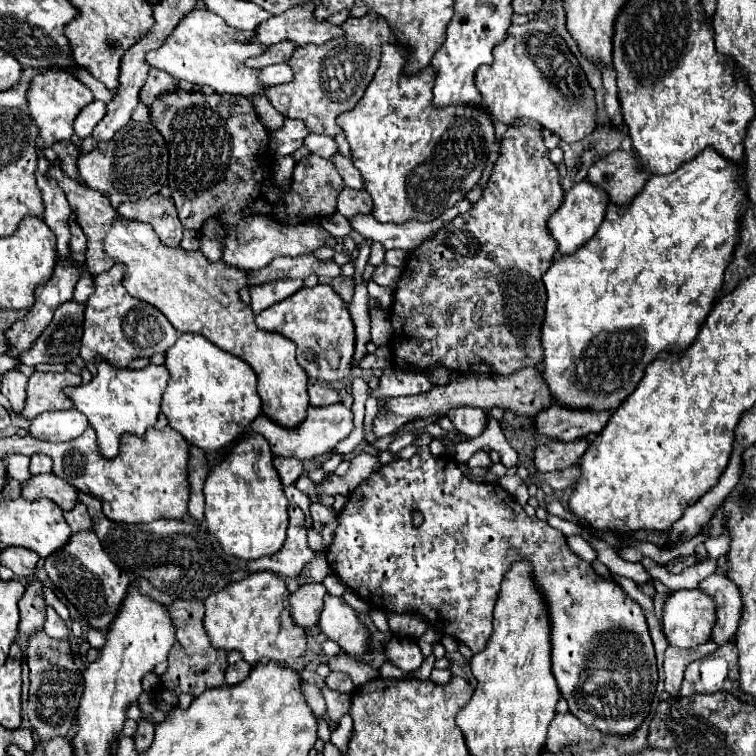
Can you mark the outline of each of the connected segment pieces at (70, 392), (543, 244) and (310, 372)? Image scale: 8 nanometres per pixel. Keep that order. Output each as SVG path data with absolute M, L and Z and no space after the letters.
M96 359L96 369L98 373L90 383L64 387L62 391L66 391L66 397L72 399L74 407L86 415L88 423L96 431L100 455L112 459L118 455L122 433L144 435L148 427L154 427L160 413L162 393L168 385L168 371L164 365L148 365L144 369L118 369L106 363L106 359Z
M518 123L518 127L508 127L508 131L500 139L500 153L498 161L494 165L494 171L482 191L482 199L474 203L474 207L462 215L456 215L452 221L444 223L442 229L438 229L426 243L416 247L406 261L406 269L402 273L402 279L398 283L398 289L394 293L394 305L390 309L390 321L394 327L390 347L394 349L394 357L400 369L412 369L422 371L434 363L442 363L448 369L456 369L460 373L496 373L496 375L510 375L522 367L536 367L542 361L542 345L540 345L540 323L544 319L544 303L546 303L546 289L542 283L542 275L552 265L554 253L556 253L556 241L550 237L546 229L546 221L550 215L562 205L564 191L560 187L560 175L556 165L548 157L548 149L544 145L542 127L534 127L534 123Z
M330 285L302 287L284 301L260 311L256 325L264 331L276 331L296 343L298 365L308 377L332 383L348 377L354 355L354 323L348 313L348 305L338 297Z

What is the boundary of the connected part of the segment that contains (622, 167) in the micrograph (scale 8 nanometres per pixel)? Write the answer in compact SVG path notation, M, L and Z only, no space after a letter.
M622 149L598 159L588 171L588 181L606 191L608 201L614 205L630 203L642 191L648 177L648 171L636 161L636 155Z

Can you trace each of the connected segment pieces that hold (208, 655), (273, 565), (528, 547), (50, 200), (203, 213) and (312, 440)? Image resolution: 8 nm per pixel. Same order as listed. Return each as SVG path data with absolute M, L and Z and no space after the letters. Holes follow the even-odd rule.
M176 599L168 607L172 621L176 625L176 641L168 655L168 671L162 675L162 685L172 689L174 693L190 693L200 695L204 689L210 687L222 687L224 685L224 673L228 667L226 653L222 649L214 649L210 645L210 639L202 627L204 619L204 603L200 599Z
M290 505L288 513L290 513L290 525L284 547L270 557L250 561L246 565L248 573L272 571L280 577L296 577L302 571L304 563L308 563L314 557L314 551L306 543L306 525L302 509L298 505Z
M428 433L418 435L414 441L418 449L412 459L398 459L378 467L350 493L348 503L336 519L338 527L326 551L330 569L370 607L384 613L420 615L428 627L444 635L448 633L474 653L480 653L492 635L492 611L506 571L516 561L528 559L534 583L548 609L552 673L562 697L568 701L570 713L604 733L632 733L650 713L658 683L654 647L642 607L612 579L604 579L590 563L574 555L566 545L564 533L538 517L526 515L508 491L496 485L478 485L458 465L448 467L448 457L432 455L428 449L432 439ZM414 513L424 515L420 525L412 523Z
M38 155L36 181L38 181L40 193L42 193L42 201L44 201L44 217L42 219L56 235L58 259L66 259L66 255L70 255L70 227L68 227L70 205L68 205L62 189L58 189L56 181L44 177L48 165L50 165L50 161L44 155Z
M202 89L202 91L174 91L162 95L150 107L150 117L154 127L164 135L166 145L172 153L170 169L168 169L168 187L172 191L172 199L178 209L178 217L182 227L188 229L202 229L202 223L210 215L220 215L224 227L230 229L236 225L244 215L250 213L264 213L274 215L288 225L298 225L300 217L326 217L336 211L336 195L344 187L342 177L330 163L330 159L322 159L316 155L308 155L302 159L302 165L294 167L294 181L290 191L278 191L270 185L268 167L260 163L260 157L268 157L268 129L260 123L252 103L242 95L218 95L216 91Z
M334 403L328 407L310 407L306 411L306 419L298 427L282 427L276 421L268 419L264 413L260 413L254 423L248 427L248 433L260 433L270 443L272 455L276 457L296 457L296 459L316 459L324 453L328 453L340 439L344 439L352 431L352 411L346 409L342 403Z

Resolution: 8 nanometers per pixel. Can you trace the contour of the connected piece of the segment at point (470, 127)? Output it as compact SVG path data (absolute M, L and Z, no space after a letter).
M386 43L382 63L364 97L350 113L346 111L336 119L350 143L352 163L364 179L364 189L374 201L372 217L382 223L438 219L442 211L458 203L478 183L486 157L498 143L494 123L482 109L432 107L432 67L416 75L404 75L404 63L406 49Z

